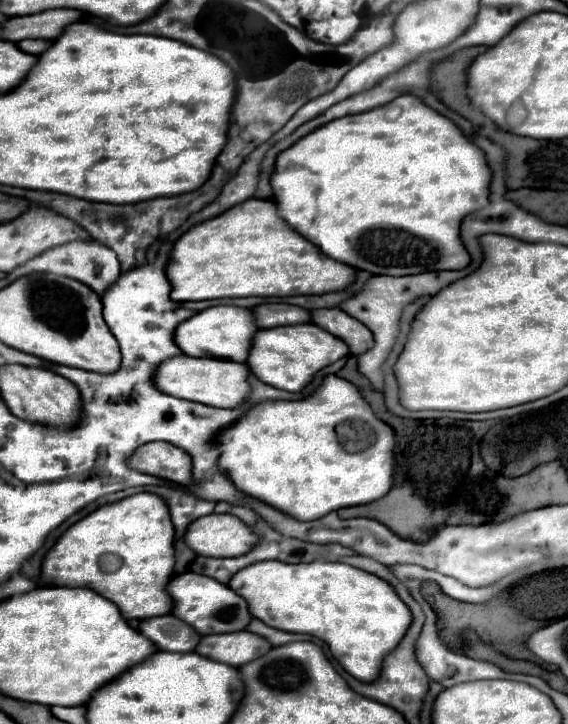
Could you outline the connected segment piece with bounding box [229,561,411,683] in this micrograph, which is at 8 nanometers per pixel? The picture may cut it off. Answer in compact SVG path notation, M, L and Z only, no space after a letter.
M263 561L241 569L229 587L239 593L251 609L251 615L265 625L289 631L307 633L323 639L341 667L359 681L371 683L381 675L383 659L401 643L411 611L387 581L347 563L299 563Z

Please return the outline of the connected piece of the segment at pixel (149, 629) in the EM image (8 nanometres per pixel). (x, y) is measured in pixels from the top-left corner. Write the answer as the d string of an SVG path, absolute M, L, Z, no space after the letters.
M163 615L163 617L151 617L139 623L141 633L151 639L161 651L179 651L179 653L191 653L195 651L195 645L199 645L201 635L191 629L185 621L179 621L177 617Z

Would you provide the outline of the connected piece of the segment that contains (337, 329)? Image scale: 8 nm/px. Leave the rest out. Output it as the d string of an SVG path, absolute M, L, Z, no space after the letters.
M315 309L313 323L343 339L349 345L351 355L365 353L371 349L371 345L375 345L373 333L361 321L355 321L355 317L343 313L341 309Z

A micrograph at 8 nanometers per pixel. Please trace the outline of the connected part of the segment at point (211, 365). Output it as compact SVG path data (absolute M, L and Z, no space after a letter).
M179 355L179 357L171 357L159 365L153 381L167 395L197 401L197 403L211 405L211 407L235 409L251 393L249 375L251 375L251 371L247 369L245 363L223 361L223 359L197 359L197 357Z

